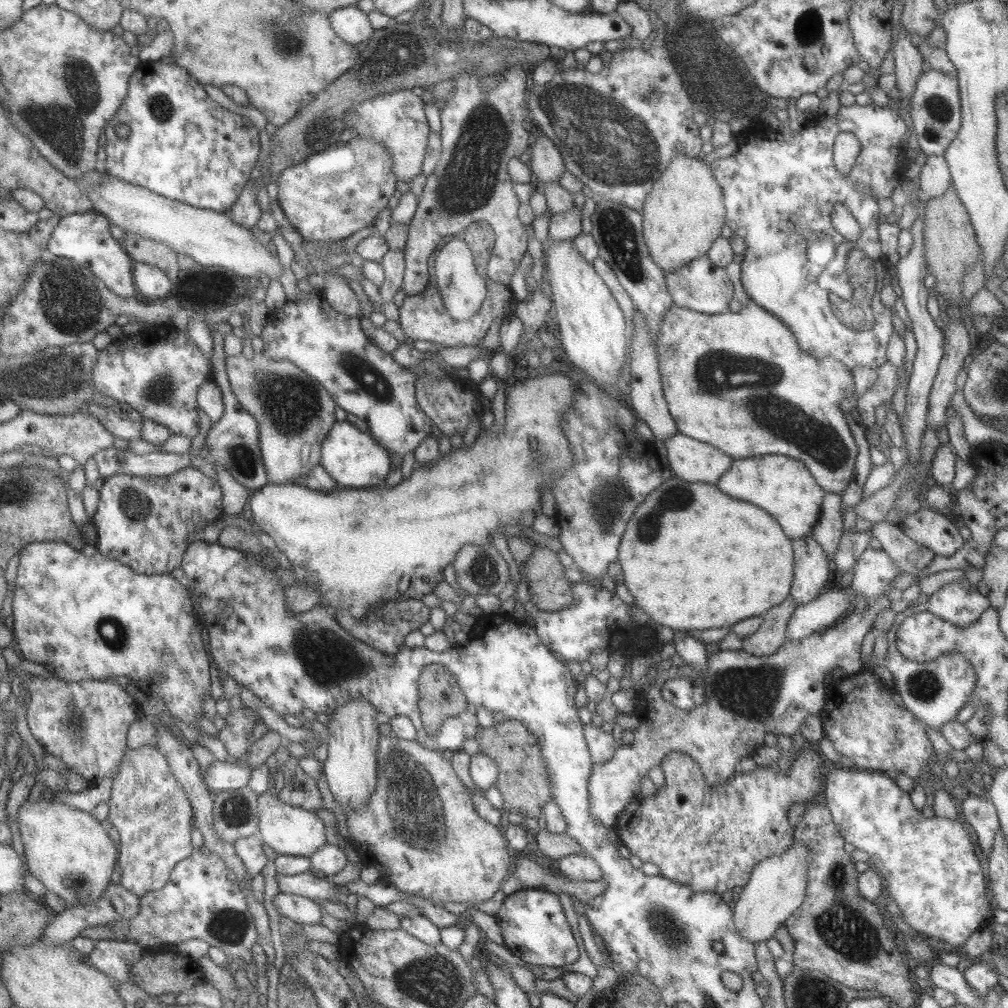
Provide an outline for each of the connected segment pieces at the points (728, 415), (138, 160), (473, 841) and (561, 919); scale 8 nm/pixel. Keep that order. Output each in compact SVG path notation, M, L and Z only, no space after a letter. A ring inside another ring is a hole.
M750 298L747 304L744 307L741 306L736 313L731 313L727 309L723 313L703 314L671 305L659 321L656 337L654 338L654 348L656 349L663 398L667 402L667 409L679 434L684 434L689 438L693 438L693 440L714 446L733 459L759 457L764 454L782 454L794 458L805 465L817 486L820 486L826 493L841 493L845 490L853 476L853 462L855 462L857 446L847 428L846 421L843 419L839 404L841 404L844 397L852 395L853 381L851 370L847 370L836 358L825 357L817 360L801 350L797 346L791 331L778 318L757 306Z
M141 61L131 73L125 98L102 129L105 134L105 173L161 197L193 208L227 213L245 185L260 154L258 130L245 117L220 107L209 98L202 85L180 66L157 61ZM125 124L128 136L117 138L114 128Z
M380 736L377 750L377 782L374 792L369 796L369 802L365 806L360 806L357 810L343 810L346 816L349 842L357 854L360 856L364 866L373 866L378 869L382 882L392 885L401 893L418 895L430 902L468 902L468 904L479 904L489 900L495 892L501 890L507 873L512 873L513 860L509 857L505 837L502 830L483 820L474 809L470 799L471 791L467 789L451 769L450 762L442 758L439 751L427 750L421 747L416 741L397 739L395 736Z
M542 888L520 889L504 898L494 918L505 947L523 962L533 966L561 968L577 960L579 950L556 893Z

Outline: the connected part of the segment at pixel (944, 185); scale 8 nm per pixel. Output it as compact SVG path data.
M925 156L926 161L920 168L916 182L921 189L922 199L937 198L951 185L950 173L943 156Z

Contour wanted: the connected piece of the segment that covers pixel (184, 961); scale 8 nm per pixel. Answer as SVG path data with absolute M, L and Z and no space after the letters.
M154 950L147 951L139 960L133 961L129 965L128 971L132 982L154 997L159 994L167 994L167 992L179 996L183 991L193 988L195 983L204 982L197 961L173 951L164 954L159 954Z

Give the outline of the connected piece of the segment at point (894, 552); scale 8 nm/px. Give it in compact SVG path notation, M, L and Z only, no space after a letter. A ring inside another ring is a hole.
M877 521L870 526L870 532L880 542L884 557L890 558L893 564L897 563L901 572L920 571L934 559L935 554L905 536L897 524Z

